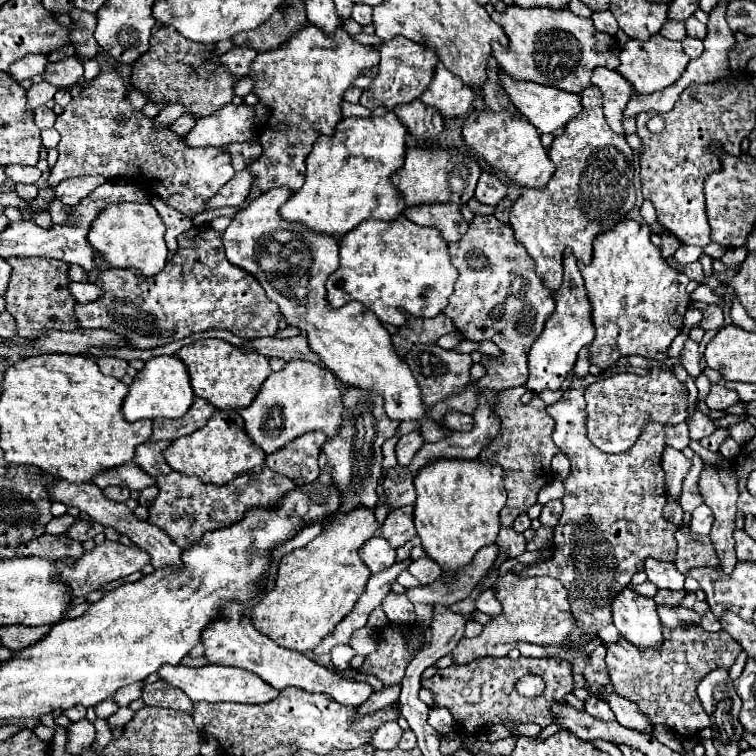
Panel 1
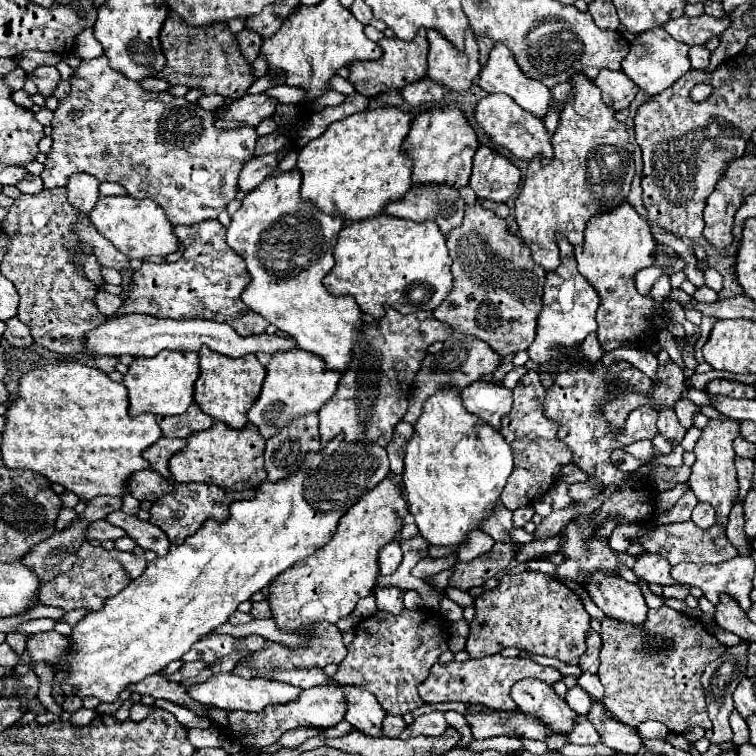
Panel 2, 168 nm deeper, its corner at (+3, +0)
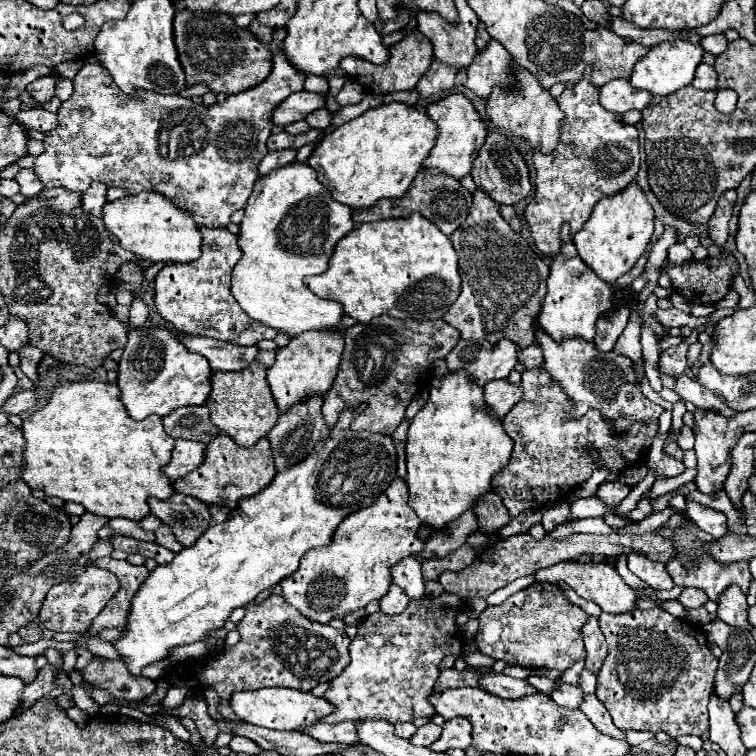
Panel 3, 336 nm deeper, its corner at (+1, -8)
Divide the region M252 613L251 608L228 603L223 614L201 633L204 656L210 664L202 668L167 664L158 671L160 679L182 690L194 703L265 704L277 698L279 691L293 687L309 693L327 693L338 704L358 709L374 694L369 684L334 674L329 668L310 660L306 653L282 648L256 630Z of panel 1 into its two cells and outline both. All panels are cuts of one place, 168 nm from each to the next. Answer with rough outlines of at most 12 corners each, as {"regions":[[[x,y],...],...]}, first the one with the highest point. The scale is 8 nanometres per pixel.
{"regions":[[[228,603],[201,633],[207,662],[254,672],[276,690],[362,707],[365,682],[334,674],[256,630]],[[164,665],[160,679],[194,703],[265,704],[280,690],[254,672]]]}

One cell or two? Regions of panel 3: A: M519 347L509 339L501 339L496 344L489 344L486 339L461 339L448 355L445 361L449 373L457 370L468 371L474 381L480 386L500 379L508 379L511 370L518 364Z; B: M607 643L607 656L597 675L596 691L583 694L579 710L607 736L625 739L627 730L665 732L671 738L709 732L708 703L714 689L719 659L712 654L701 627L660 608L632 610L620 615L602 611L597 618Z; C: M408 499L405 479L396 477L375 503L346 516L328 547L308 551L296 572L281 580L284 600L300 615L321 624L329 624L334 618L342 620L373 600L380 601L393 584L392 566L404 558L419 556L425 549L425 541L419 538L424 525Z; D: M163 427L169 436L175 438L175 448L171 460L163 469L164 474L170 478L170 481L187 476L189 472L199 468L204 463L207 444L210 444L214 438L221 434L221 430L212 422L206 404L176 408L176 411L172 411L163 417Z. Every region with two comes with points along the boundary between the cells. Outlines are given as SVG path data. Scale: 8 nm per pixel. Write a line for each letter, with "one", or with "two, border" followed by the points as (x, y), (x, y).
A: one
B: two, border (595, 693), (609, 713), (613, 723), (624, 732)
C: one
D: two, border (175, 439), (193, 439), (206, 445)

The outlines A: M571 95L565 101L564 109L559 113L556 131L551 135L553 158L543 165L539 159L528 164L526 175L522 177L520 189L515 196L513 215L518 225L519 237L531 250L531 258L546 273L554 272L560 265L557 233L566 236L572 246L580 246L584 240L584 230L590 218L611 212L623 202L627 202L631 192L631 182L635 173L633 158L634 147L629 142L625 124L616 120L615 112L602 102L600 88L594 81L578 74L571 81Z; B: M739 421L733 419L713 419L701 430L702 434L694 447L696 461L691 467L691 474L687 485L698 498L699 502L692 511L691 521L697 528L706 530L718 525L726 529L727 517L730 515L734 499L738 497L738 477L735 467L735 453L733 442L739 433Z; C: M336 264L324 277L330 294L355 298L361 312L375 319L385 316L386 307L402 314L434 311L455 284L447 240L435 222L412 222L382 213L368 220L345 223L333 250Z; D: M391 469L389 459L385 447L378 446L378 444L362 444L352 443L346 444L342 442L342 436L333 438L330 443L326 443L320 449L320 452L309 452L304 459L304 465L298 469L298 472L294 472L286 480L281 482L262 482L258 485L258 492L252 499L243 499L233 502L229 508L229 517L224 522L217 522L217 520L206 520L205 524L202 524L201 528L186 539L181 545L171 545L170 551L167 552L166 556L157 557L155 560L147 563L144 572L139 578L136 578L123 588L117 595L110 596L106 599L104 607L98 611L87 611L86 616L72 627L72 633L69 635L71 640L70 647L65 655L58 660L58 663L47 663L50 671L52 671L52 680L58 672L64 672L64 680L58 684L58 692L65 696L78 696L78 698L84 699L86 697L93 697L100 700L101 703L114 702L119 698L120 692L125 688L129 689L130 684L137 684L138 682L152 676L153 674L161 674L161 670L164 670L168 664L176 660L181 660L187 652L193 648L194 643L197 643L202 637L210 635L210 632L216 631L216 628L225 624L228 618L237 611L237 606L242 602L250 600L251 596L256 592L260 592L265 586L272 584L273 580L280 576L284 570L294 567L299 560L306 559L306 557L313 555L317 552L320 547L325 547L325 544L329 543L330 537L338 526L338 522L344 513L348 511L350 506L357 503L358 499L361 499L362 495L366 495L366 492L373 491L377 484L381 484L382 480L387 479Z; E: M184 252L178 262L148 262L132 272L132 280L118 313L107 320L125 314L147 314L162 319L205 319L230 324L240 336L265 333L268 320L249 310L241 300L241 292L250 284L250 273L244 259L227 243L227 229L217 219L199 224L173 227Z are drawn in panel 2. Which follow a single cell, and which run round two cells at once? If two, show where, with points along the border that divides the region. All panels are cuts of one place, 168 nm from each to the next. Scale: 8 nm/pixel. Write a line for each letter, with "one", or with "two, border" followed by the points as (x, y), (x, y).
A: one
B: two, border (699, 501), (709, 503), (713, 507), (715, 524)
C: one
D: one
E: one

